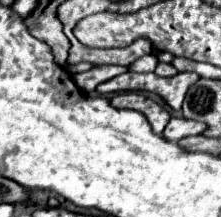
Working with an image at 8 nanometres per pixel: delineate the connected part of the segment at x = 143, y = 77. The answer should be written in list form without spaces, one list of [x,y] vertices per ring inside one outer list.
[[[124,73],[118,75],[106,83],[102,83],[96,91],[100,95],[110,95],[110,93],[120,93],[120,91],[130,91],[130,89],[144,89],[150,93],[160,95],[174,111],[180,111],[180,103],[184,101],[184,95],[192,83],[196,83],[198,75],[194,73],[178,73],[170,79],[158,77],[154,73]]]

